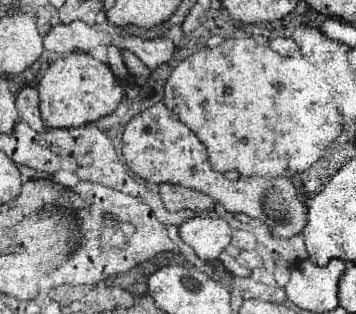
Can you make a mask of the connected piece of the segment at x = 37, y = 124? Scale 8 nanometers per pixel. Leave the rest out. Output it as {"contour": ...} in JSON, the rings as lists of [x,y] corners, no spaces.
{"contour":[[[26,87],[18,93],[18,113],[20,113],[22,121],[26,121],[34,131],[38,131],[38,133],[48,131],[48,127],[40,115],[40,97],[38,97],[36,87]]]}

